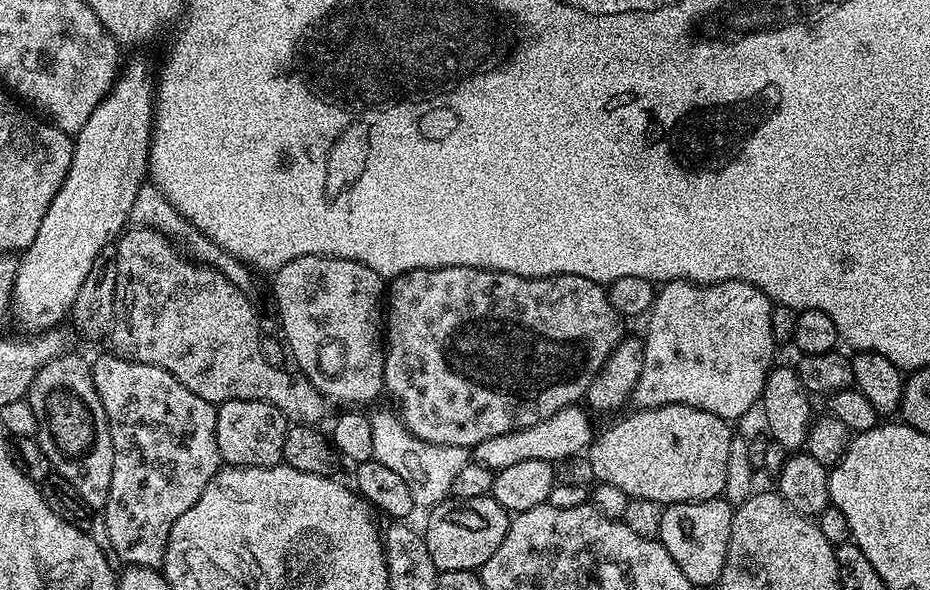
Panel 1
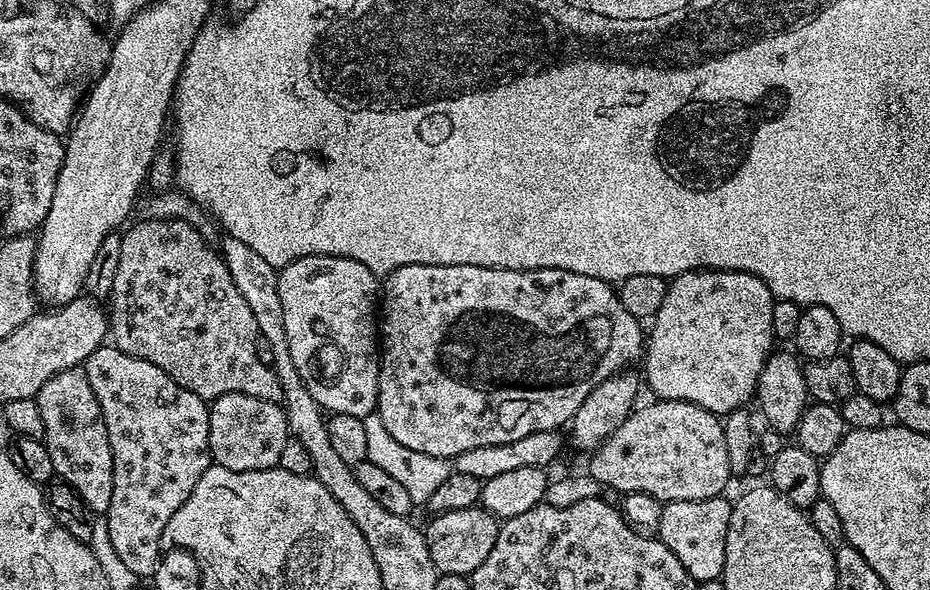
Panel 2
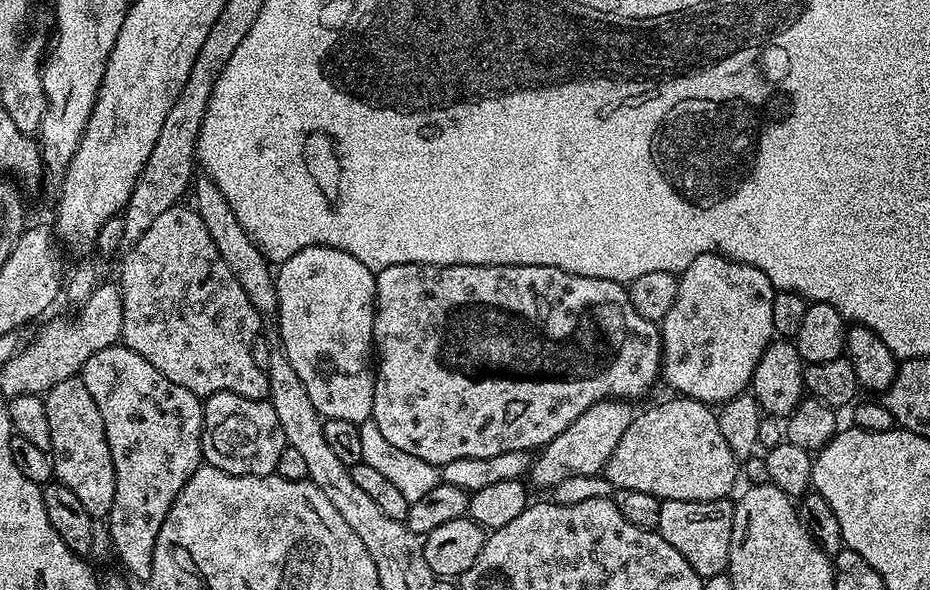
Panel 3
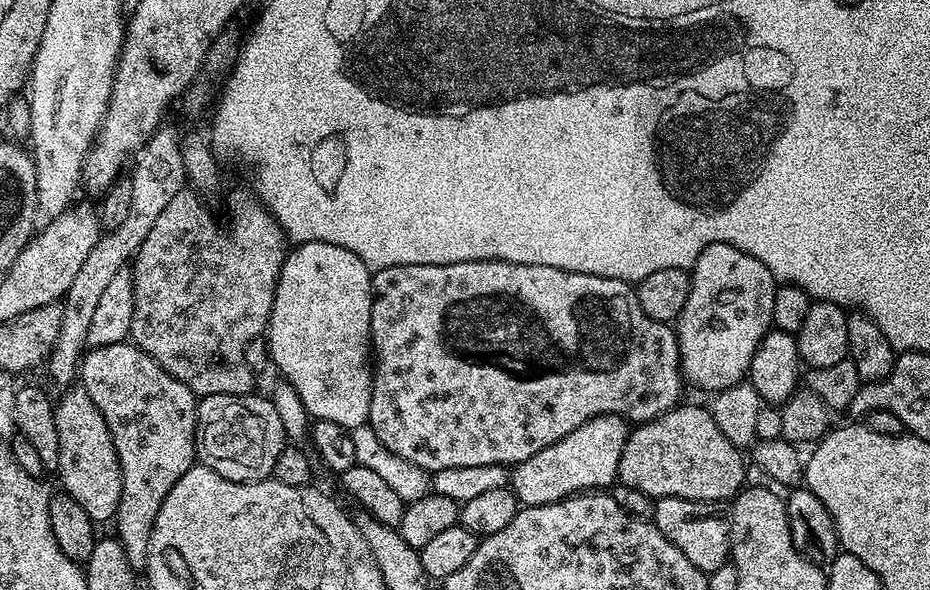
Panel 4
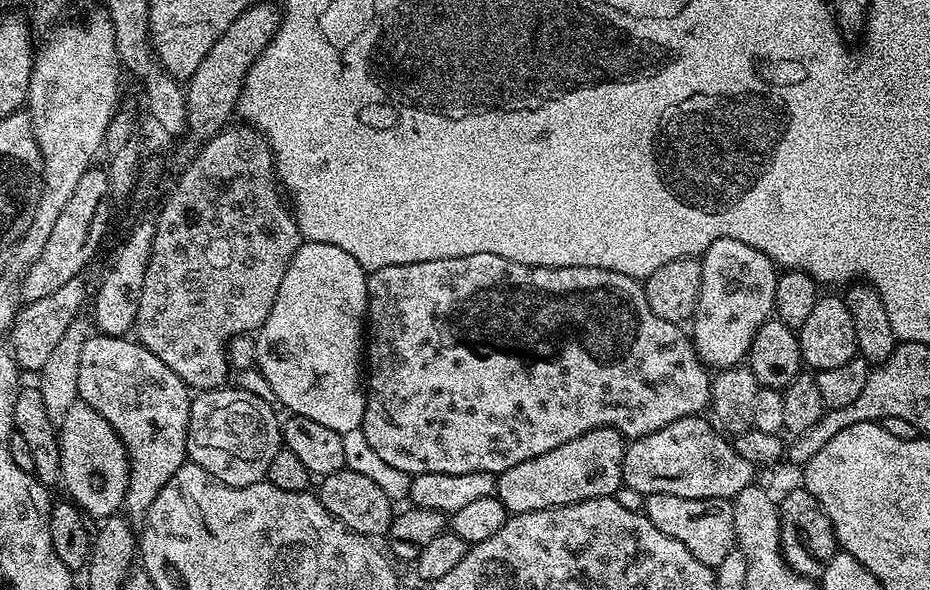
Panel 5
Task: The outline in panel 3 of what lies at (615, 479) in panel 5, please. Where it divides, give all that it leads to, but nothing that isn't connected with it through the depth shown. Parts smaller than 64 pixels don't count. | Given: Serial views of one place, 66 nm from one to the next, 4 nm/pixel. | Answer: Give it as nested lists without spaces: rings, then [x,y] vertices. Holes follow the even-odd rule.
[[[599,400],[594,402],[580,415],[558,438],[539,449],[538,455],[532,461],[530,480],[540,488],[552,488],[563,480],[572,480],[575,476],[597,476],[604,471],[610,454],[618,447],[622,434],[626,434],[634,415],[634,408],[626,400]]]

